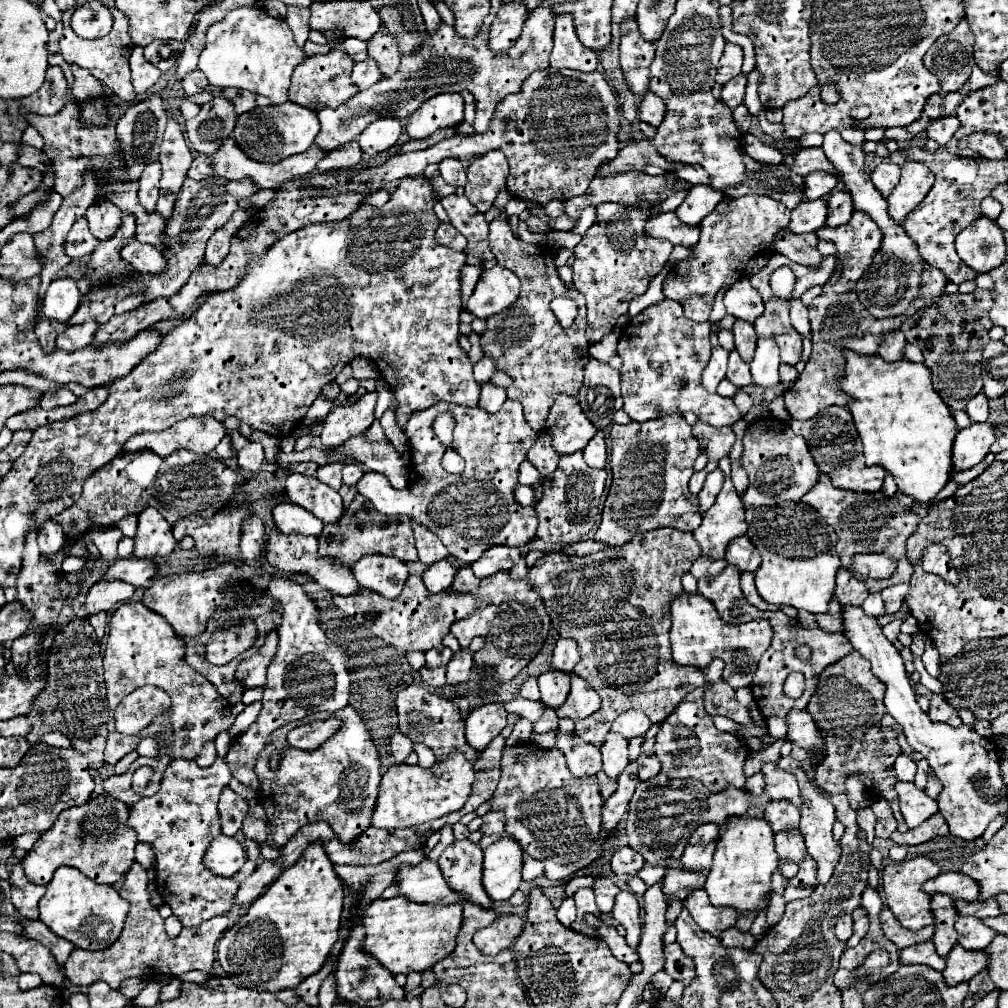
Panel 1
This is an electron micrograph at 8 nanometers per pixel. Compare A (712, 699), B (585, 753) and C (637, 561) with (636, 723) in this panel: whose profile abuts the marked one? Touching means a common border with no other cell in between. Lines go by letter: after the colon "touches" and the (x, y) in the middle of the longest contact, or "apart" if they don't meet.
A: apart
B: apart
C: touches (626, 711)

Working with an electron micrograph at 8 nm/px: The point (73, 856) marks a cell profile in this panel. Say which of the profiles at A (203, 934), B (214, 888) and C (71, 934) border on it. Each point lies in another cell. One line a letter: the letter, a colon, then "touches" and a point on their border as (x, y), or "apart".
A: touches (128, 869)
B: touches (131, 825)
C: touches (79, 871)

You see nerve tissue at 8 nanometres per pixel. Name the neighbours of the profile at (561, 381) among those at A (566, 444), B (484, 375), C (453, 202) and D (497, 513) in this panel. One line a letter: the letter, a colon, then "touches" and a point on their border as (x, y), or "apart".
A: touches (553, 402)
B: touches (492, 360)
C: touches (490, 245)
D: touches (523, 413)

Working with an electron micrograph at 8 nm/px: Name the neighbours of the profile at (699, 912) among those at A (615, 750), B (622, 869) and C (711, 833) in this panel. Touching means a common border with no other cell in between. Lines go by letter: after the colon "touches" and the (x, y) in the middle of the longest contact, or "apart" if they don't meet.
A: apart
B: apart
C: apart

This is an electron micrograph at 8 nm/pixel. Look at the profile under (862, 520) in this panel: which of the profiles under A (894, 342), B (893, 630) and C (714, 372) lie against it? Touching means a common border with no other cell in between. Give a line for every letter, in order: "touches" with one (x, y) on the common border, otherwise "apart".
A: apart
B: apart
C: apart

